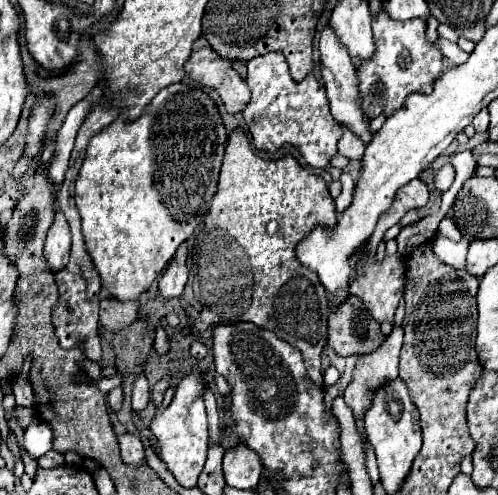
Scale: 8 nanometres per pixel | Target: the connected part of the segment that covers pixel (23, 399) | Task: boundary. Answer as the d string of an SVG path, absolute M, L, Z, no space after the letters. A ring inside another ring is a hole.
M18 375L18 379L12 381L12 393L17 406L36 409L36 395L32 395L32 385L28 383L28 377Z

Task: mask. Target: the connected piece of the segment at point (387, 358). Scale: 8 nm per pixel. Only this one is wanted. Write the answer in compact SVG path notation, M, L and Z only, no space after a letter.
M400 323L394 325L392 335L388 335L388 339L372 355L364 355L356 361L352 381L344 389L344 401L352 409L352 413L356 415L356 427L360 427L360 435L364 435L364 421L362 419L364 419L364 411L368 411L368 407L372 403L372 391L384 387L386 383L390 383L398 377L398 355L400 355L400 347L402 347L402 335L404 335L404 327Z

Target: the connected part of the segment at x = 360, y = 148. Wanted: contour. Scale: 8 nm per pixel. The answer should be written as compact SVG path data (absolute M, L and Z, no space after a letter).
M342 127L342 129L344 129L344 135L338 143L340 155L344 155L348 159L354 159L354 161L360 161L362 155L364 155L364 143L348 127Z

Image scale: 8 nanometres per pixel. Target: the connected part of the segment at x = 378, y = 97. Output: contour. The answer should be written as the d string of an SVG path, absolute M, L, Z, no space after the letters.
M380 11L380 15L372 21L372 29L378 51L374 59L366 61L358 71L362 109L370 119L380 113L390 117L398 107L402 107L406 95L414 91L432 91L432 83L438 75L442 75L442 53L434 43L426 41L426 23L422 19L394 21Z

